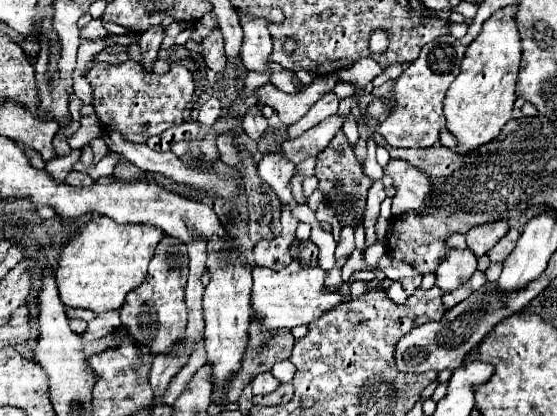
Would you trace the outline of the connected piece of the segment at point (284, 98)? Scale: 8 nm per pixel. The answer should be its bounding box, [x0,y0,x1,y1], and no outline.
[257,75,337,125]

